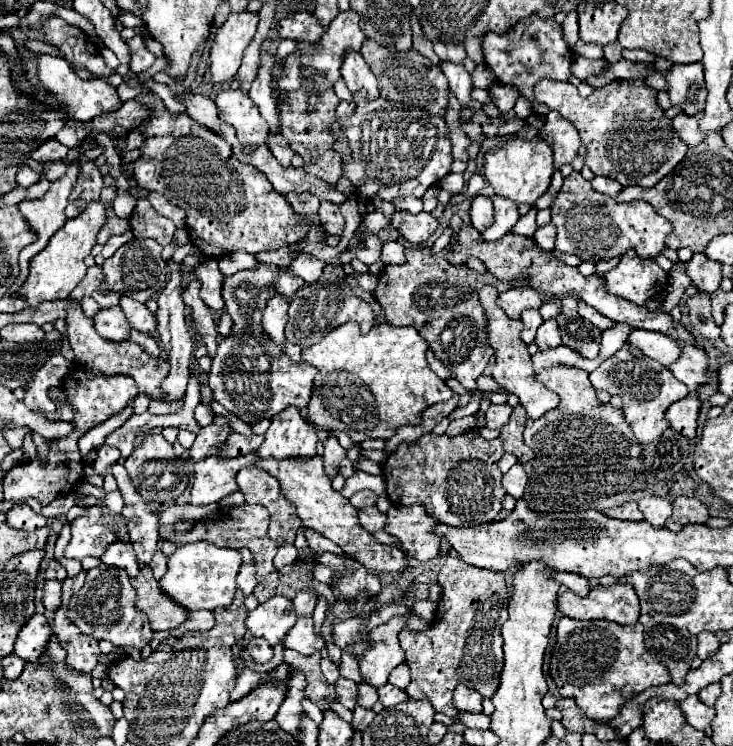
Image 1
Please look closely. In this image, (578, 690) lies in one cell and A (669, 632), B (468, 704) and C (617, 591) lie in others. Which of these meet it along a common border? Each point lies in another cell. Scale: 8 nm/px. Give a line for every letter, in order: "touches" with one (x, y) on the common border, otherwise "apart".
A: touches (651, 654)
B: apart
C: touches (601, 619)

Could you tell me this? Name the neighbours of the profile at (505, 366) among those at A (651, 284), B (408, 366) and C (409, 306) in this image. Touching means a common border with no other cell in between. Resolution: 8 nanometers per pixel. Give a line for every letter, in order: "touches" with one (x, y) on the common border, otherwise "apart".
A: apart
B: apart
C: touches (485, 317)

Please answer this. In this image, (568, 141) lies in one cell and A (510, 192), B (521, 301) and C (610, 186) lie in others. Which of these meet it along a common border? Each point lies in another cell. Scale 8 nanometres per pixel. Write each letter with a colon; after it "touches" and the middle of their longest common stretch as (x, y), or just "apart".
A: touches (551, 149)
B: apart
C: apart

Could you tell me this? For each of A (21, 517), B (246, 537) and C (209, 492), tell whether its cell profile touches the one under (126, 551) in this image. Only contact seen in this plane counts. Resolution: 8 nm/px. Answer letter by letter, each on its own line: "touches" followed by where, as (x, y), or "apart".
A: apart
B: apart
C: apart

